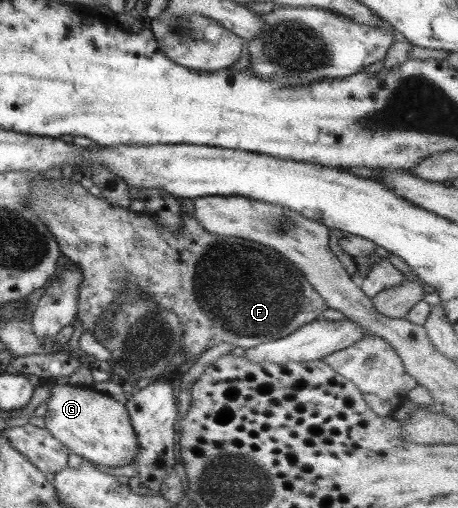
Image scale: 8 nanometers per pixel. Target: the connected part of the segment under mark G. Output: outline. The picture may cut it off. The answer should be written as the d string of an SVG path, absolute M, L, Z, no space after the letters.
M49 382L44 428L70 453L99 466L121 467L130 463L138 447L124 402L91 387Z

